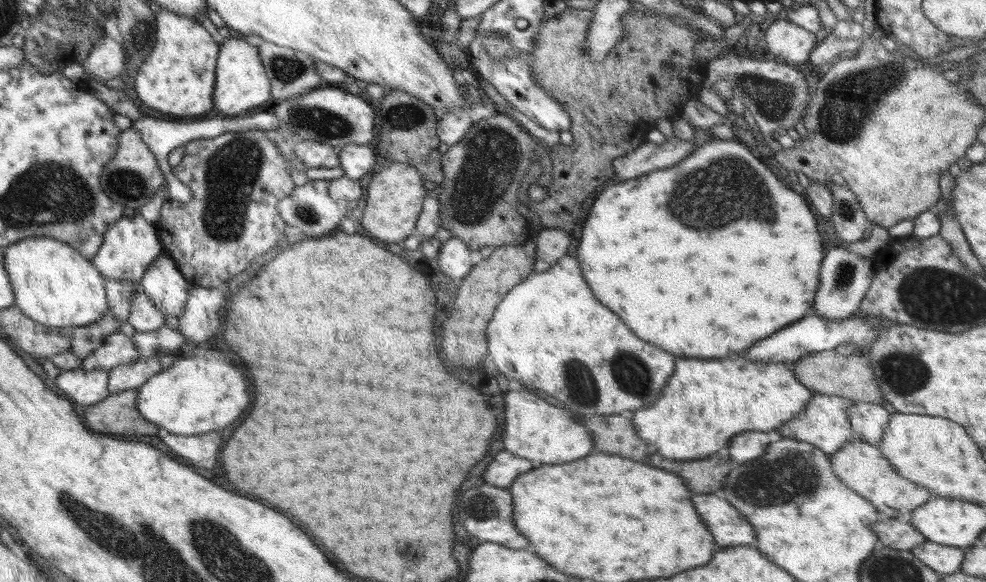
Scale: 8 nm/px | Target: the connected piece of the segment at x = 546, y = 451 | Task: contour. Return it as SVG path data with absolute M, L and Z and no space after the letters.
M512 390L504 396L504 404L504 448L513 455L532 461L535 468L578 460L594 452L592 433L574 417L573 410L556 407L538 397L532 390Z

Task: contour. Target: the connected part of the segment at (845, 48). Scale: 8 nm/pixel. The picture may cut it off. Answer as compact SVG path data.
M829 34L814 47L810 53L809 61L818 72L823 71L840 55L853 55L862 45L862 38L840 39L836 35Z

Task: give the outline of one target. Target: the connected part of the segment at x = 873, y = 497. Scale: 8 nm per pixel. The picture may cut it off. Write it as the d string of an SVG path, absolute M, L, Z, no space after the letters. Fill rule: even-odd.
M862 440L848 442L844 448L830 454L830 465L842 483L870 501L885 518L907 518L915 508L933 497L933 492L926 487L900 476L896 467L882 455L877 445L869 442Z

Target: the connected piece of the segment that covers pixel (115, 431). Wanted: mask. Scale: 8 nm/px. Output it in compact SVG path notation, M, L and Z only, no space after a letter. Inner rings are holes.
M137 389L109 394L102 402L82 408L86 424L105 435L156 434L159 426L140 415L138 400Z

